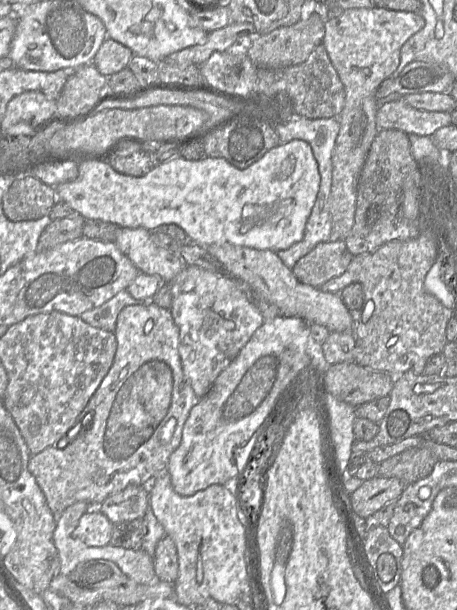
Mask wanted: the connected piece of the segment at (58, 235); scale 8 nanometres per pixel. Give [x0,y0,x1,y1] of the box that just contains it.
[36,212,85,252]

